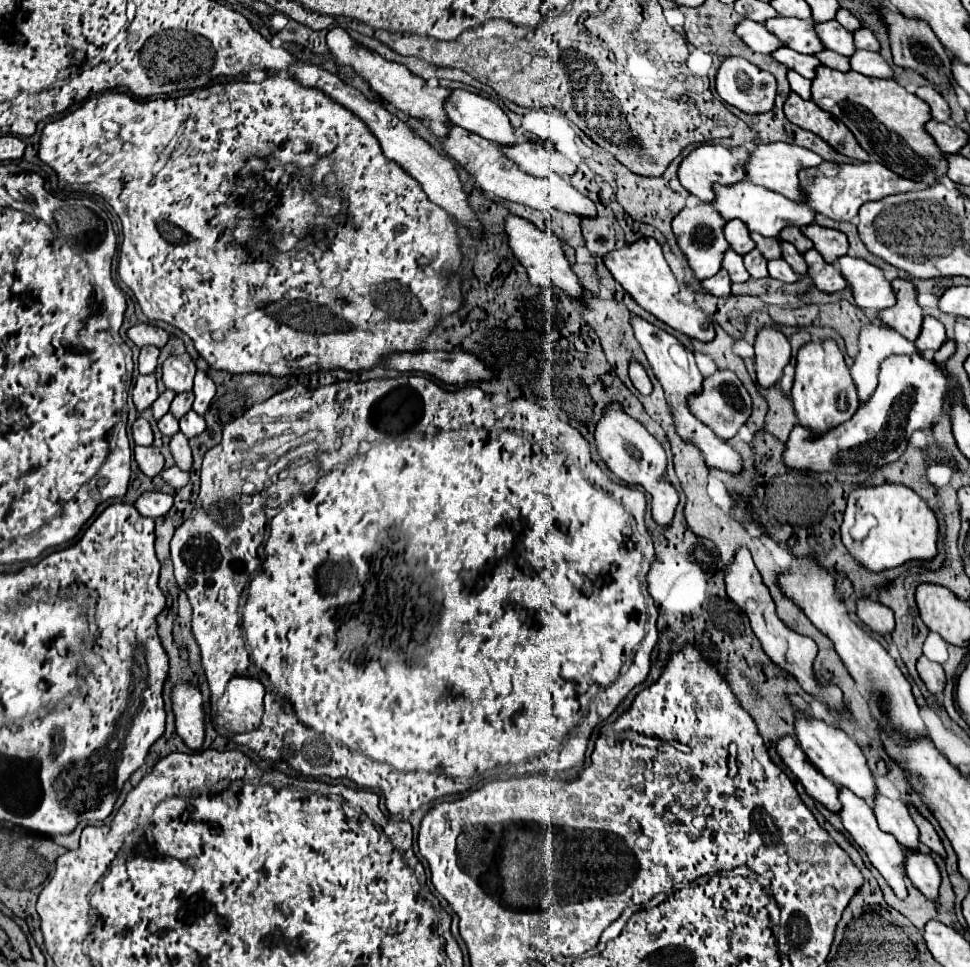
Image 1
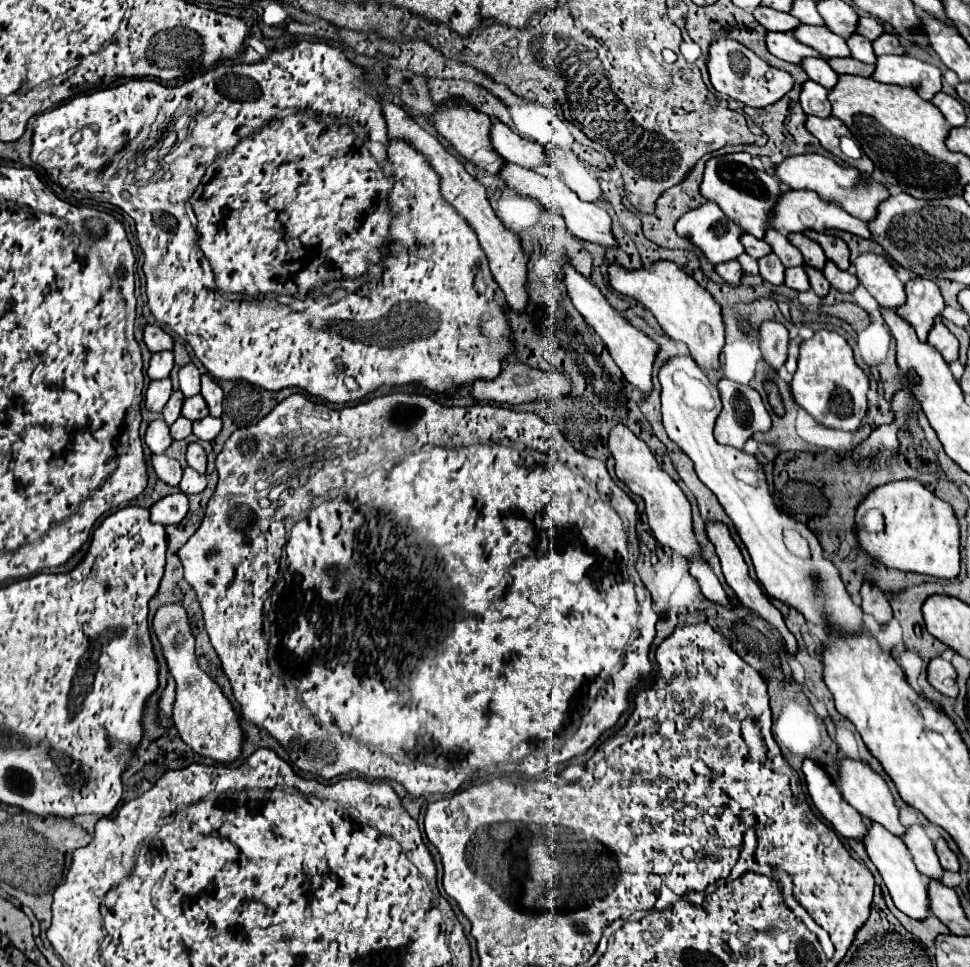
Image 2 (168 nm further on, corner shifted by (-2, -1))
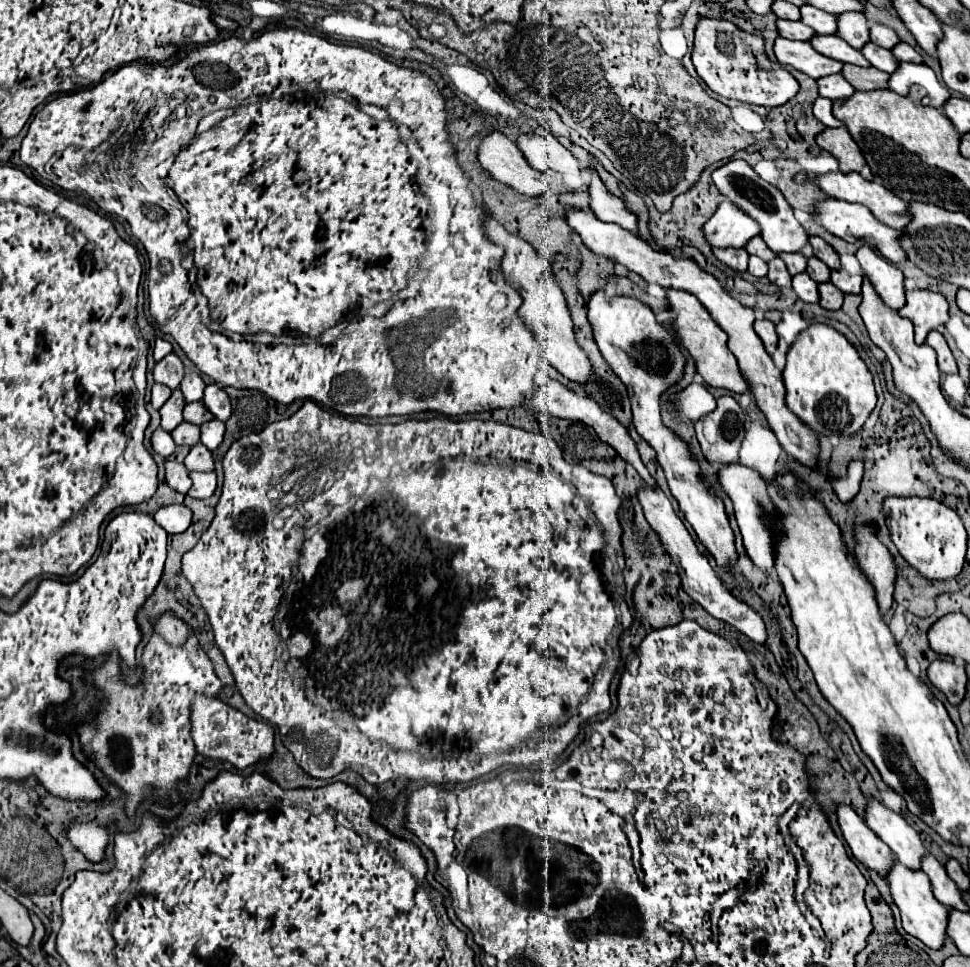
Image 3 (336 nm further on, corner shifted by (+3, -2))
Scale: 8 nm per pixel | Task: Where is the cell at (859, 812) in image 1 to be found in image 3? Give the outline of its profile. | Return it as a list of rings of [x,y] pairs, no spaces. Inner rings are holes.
[[[897,859],[891,865],[891,871],[887,873],[887,883],[891,889],[891,897],[895,901],[895,905],[901,911],[901,921],[903,921],[903,929],[921,939],[927,947],[931,949],[939,949],[943,945],[945,939],[945,927],[947,927],[947,907],[943,907],[931,893],[931,883],[927,879],[927,875],[923,871],[913,871],[909,867],[905,867],[903,863],[899,863]]]

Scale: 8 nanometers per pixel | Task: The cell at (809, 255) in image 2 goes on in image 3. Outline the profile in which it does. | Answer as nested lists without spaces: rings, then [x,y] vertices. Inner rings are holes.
[[[809,255],[807,257],[807,275],[813,279],[813,281],[817,281],[817,283],[825,283],[825,281],[829,281],[829,267],[823,263],[823,261],[819,261],[815,255]]]

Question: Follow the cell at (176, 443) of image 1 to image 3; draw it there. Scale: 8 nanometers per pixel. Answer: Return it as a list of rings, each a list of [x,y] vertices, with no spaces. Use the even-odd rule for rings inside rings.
[[[197,443],[191,447],[189,455],[185,457],[185,467],[187,471],[213,471],[213,457],[207,447]]]

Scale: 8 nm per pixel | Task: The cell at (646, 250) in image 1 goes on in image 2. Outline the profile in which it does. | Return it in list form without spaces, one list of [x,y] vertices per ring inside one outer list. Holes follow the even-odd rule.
[[[656,262],[654,272],[646,268],[626,272],[616,264],[610,264],[610,286],[624,296],[636,298],[642,306],[652,310],[662,330],[678,342],[684,342],[690,350],[690,356],[702,370],[718,370],[720,368],[720,352],[726,344],[724,340],[724,320],[720,306],[712,298],[708,290],[704,290],[692,276],[680,270],[674,262]]]

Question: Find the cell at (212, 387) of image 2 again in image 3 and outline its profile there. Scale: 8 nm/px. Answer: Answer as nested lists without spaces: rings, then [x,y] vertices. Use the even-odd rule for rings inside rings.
[[[211,383],[211,385],[205,387],[203,403],[215,415],[215,419],[219,419],[219,421],[227,421],[229,419],[229,415],[231,415],[231,401],[229,401],[227,393],[219,385]]]

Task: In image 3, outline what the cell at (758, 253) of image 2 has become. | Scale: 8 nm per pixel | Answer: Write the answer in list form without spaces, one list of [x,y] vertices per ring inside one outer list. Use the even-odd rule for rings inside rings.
[[[761,237],[751,239],[751,241],[745,245],[745,251],[747,251],[749,255],[757,255],[757,257],[761,257],[763,261],[771,261],[771,259],[775,259],[775,253],[763,243]]]

